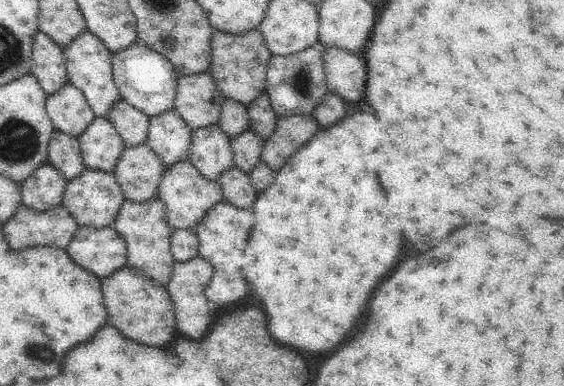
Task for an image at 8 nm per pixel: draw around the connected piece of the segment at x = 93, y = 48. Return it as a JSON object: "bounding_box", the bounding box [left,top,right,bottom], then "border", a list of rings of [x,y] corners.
{"bounding_box":[64,30,122,118],"border":[[[85,30],[65,49],[64,57],[68,82],[83,92],[95,116],[107,118],[111,108],[122,98],[113,78],[112,52],[105,42],[93,35],[91,30]]]}

